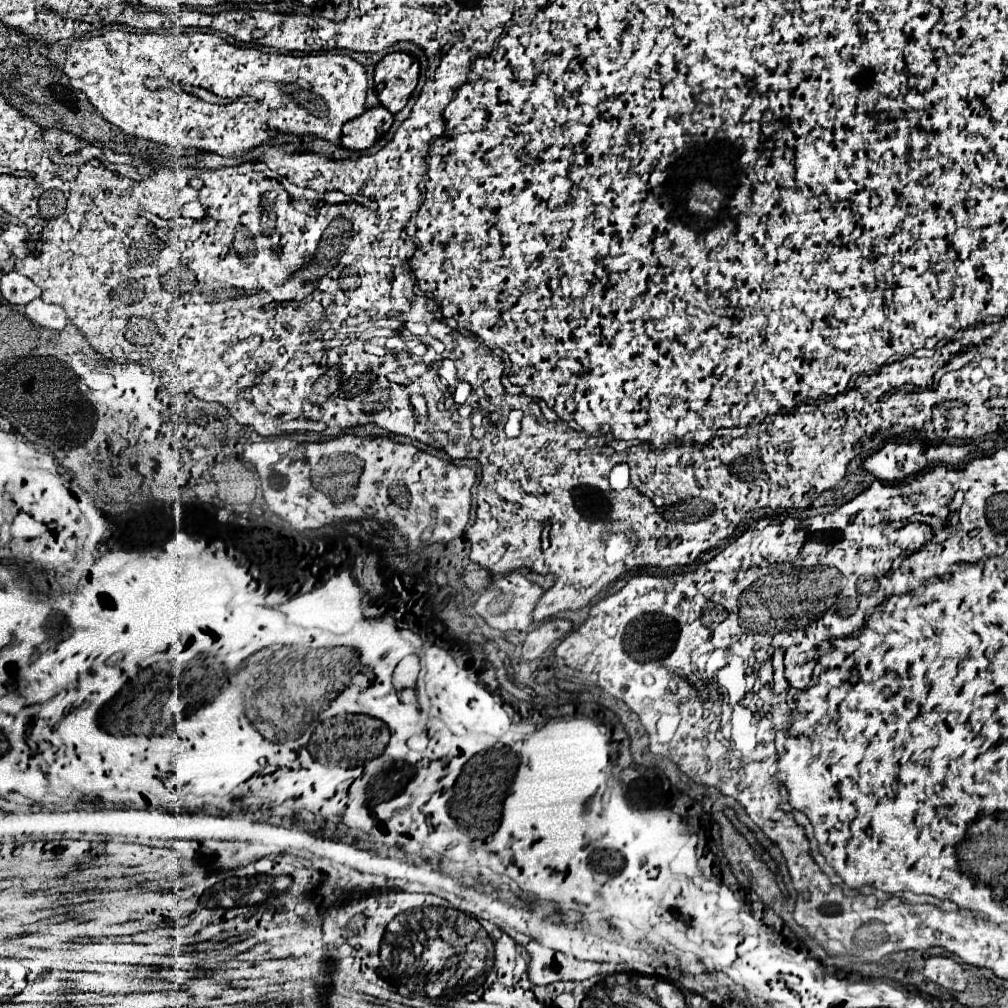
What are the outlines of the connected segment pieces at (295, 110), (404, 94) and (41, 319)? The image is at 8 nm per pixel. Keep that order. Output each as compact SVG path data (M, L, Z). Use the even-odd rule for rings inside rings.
M110 30L94 38L72 40L64 72L72 86L84 92L94 108L126 134L168 146L208 150L222 156L234 156L260 146L276 132L314 134L338 142L342 126L366 110L364 102L368 88L364 66L346 54L268 54L258 48L230 44L216 34L200 30L176 34Z
M388 52L374 70L374 90L382 106L400 112L418 84L420 62L408 52Z
M40 298L32 300L26 304L26 316L36 322L38 326L52 328L52 330L62 330L66 326L66 312L58 304L46 304Z

